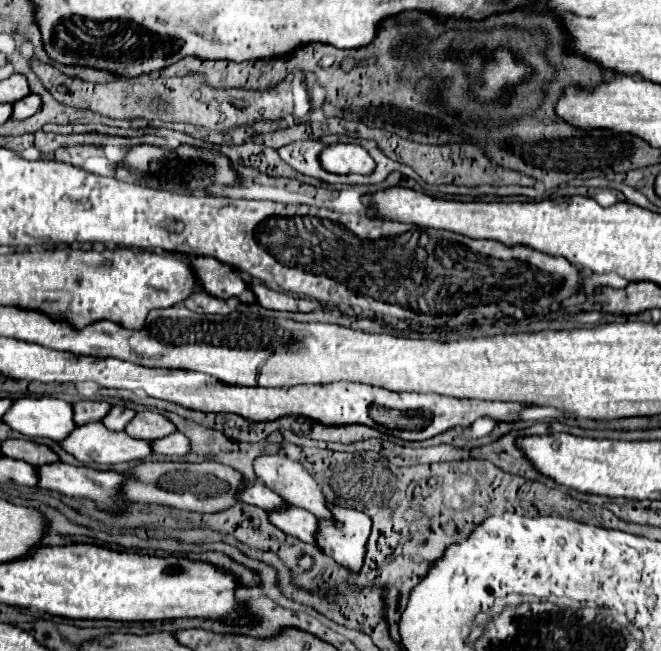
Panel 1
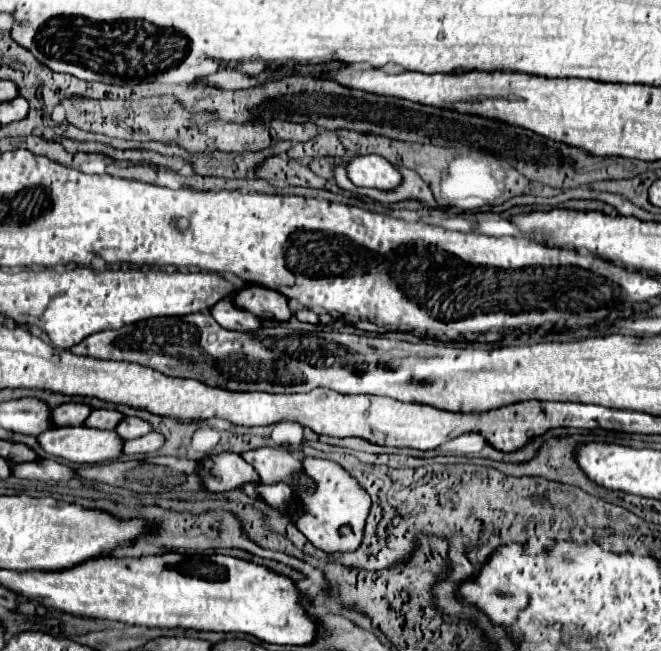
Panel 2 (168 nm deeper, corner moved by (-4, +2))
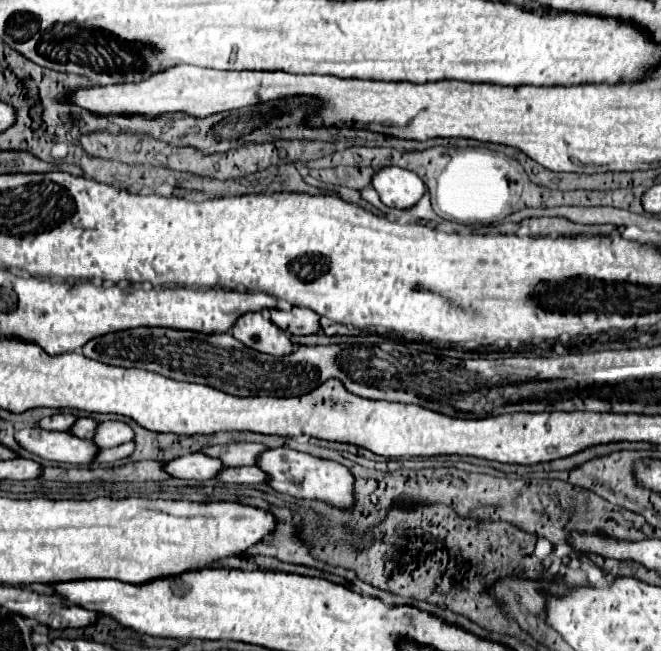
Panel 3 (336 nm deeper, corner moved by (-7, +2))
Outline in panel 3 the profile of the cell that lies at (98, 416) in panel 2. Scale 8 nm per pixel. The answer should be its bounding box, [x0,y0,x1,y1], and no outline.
[71,418,95,440]

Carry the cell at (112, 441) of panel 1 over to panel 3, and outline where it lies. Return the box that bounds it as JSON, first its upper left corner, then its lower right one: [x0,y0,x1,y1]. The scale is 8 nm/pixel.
[15,426,97,466]

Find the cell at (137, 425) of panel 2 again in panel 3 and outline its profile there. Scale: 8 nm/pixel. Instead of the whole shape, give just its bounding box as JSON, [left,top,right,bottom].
[93,420,133,448]

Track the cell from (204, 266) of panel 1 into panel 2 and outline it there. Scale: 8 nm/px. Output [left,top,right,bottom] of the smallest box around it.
[232,284,292,320]

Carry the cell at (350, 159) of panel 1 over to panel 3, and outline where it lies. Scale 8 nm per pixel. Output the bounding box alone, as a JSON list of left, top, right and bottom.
[373,166,427,208]

